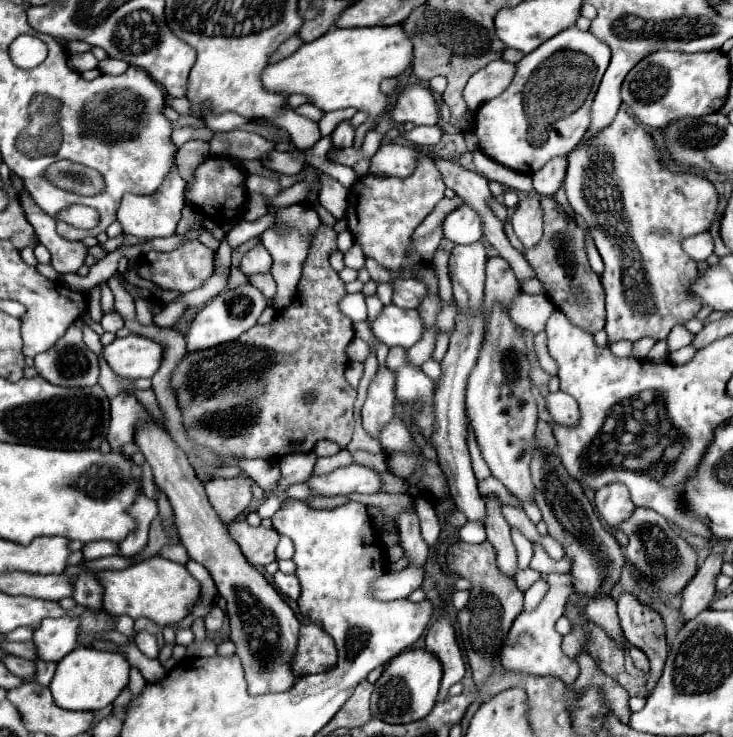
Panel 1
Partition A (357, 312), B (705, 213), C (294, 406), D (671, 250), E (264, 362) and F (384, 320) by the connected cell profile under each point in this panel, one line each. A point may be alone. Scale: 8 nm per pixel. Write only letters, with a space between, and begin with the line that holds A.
A
B D
C E
F

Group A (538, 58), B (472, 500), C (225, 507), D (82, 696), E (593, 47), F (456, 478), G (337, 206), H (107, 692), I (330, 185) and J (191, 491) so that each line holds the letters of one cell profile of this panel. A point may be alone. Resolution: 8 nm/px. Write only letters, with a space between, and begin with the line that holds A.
A E
B F
C
D H
G I
J

